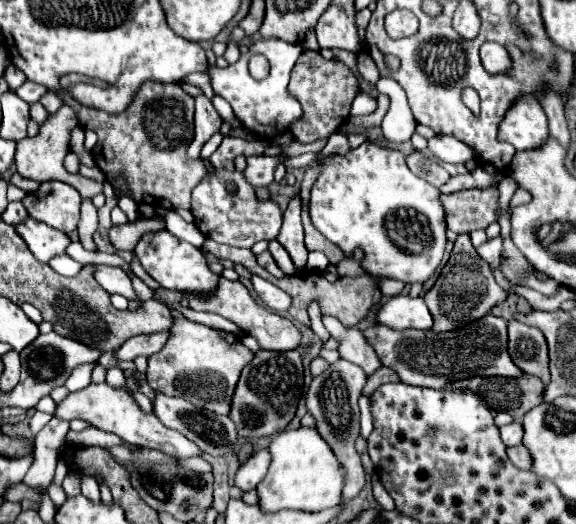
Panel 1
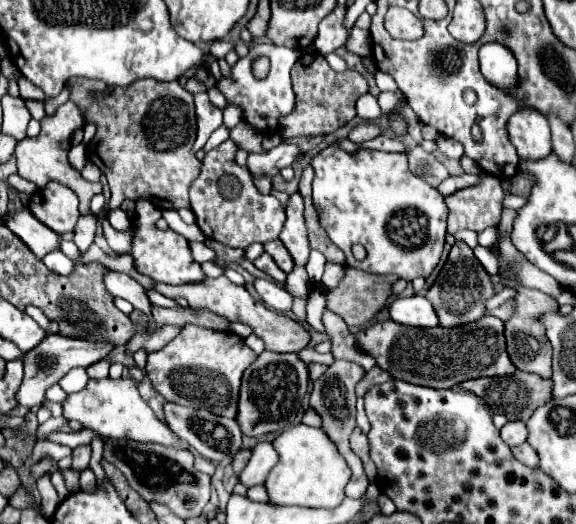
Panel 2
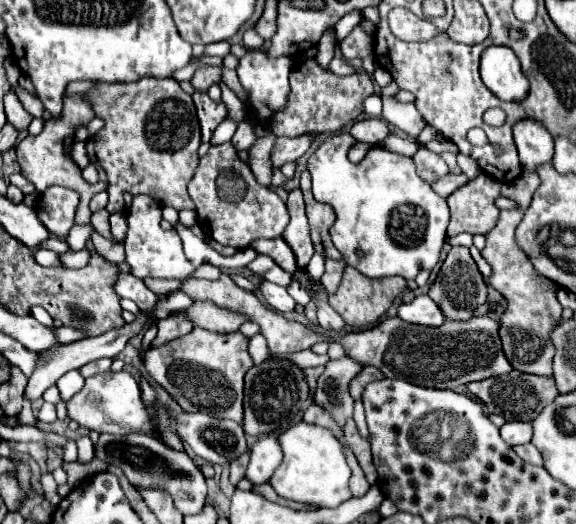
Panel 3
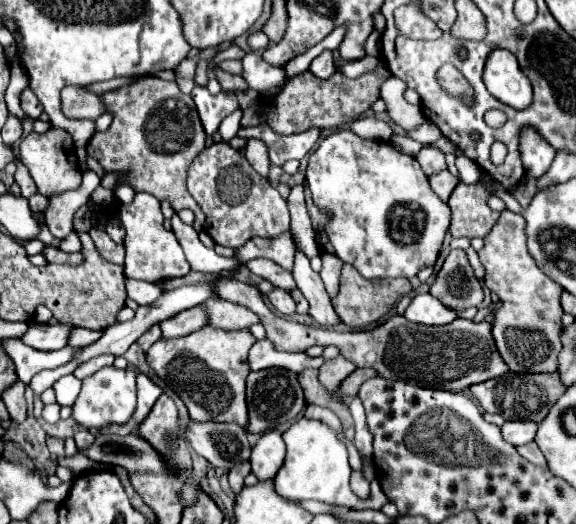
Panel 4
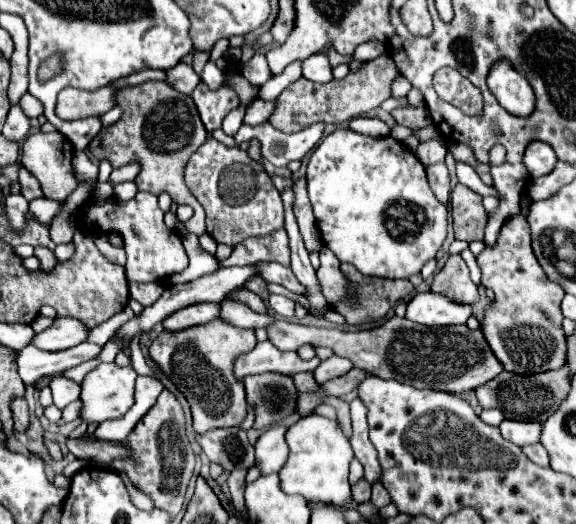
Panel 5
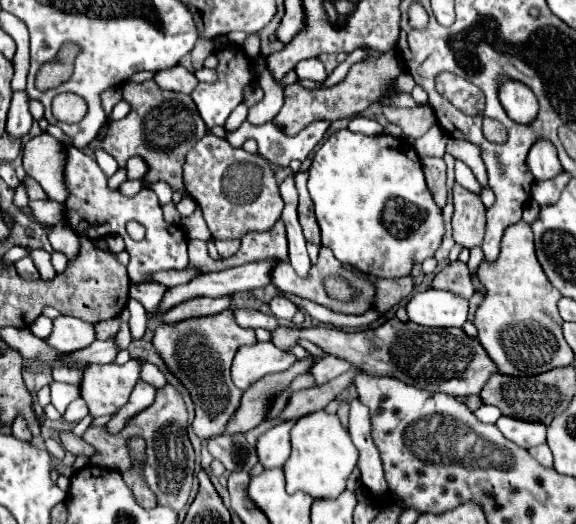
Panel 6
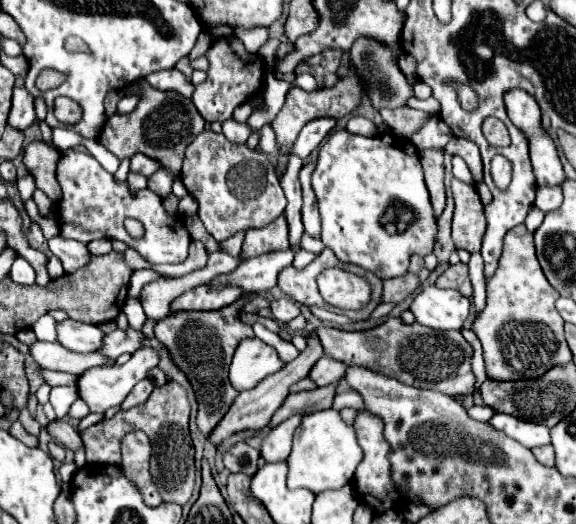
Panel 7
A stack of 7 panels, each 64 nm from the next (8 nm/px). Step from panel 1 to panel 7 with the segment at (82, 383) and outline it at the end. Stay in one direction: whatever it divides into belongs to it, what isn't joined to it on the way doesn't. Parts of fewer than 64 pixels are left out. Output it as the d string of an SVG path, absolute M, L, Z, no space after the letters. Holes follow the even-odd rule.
M58 386L58 388L52 388L50 392L50 404L54 406L54 412L56 418L64 418L72 406L72 402L78 400L78 392L74 386Z

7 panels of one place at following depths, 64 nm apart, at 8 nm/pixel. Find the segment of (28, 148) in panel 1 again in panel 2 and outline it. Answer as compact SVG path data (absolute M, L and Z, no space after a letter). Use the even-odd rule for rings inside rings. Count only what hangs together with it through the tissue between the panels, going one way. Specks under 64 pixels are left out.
M68 100L66 104L62 104L54 116L46 116L42 120L42 130L36 138L24 138L16 144L16 160L18 160L18 174L30 182L34 182L38 188L46 186L48 182L60 182L68 188L72 188L78 198L80 198L80 214L86 216L90 214L90 198L94 194L102 192L102 184L100 182L88 182L80 176L78 170L74 170L68 162L68 151L71 147L72 134L76 128L82 128L86 124L84 114L80 112L80 108Z

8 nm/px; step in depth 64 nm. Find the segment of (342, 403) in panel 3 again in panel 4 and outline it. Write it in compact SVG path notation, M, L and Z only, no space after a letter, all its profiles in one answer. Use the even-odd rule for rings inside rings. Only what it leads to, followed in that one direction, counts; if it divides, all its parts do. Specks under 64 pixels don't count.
M336 356L334 360L328 360L328 362L322 364L322 368L318 370L318 380L330 392L338 394L336 392L336 386L340 386L340 380L344 380L354 370L356 370L356 366L350 360L346 360L344 356Z

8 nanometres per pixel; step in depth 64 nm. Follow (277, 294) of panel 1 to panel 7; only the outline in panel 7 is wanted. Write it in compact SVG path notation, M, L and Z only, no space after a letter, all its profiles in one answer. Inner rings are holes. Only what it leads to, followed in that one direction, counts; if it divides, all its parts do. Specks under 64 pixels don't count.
M290 298L272 300L270 310L272 310L274 318L276 318L278 322L282 322L282 324L286 324L286 322L290 322L292 318L300 316L300 306L298 306L294 300L290 300Z

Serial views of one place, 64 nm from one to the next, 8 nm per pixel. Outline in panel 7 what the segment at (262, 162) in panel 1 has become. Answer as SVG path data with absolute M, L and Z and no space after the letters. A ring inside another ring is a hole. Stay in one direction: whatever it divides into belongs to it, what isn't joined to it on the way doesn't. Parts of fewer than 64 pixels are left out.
M232 118L222 124L222 132L224 132L224 136L228 136L228 140L240 144L245 143L248 140L248 136L252 134L248 124L240 124L240 122L232 120ZM316 118L316 120L310 120L302 128L302 132L300 132L296 144L292 146L292 152L290 154L296 154L296 156L300 156L300 158L306 160L310 156L310 152L320 146L320 142L328 136L328 132L334 126L336 126L336 120L334 118ZM266 124L266 126L260 128L258 132L260 132L260 150L264 150L266 154L270 154L270 156L276 158L280 152L276 152L276 138L274 138L272 126Z

